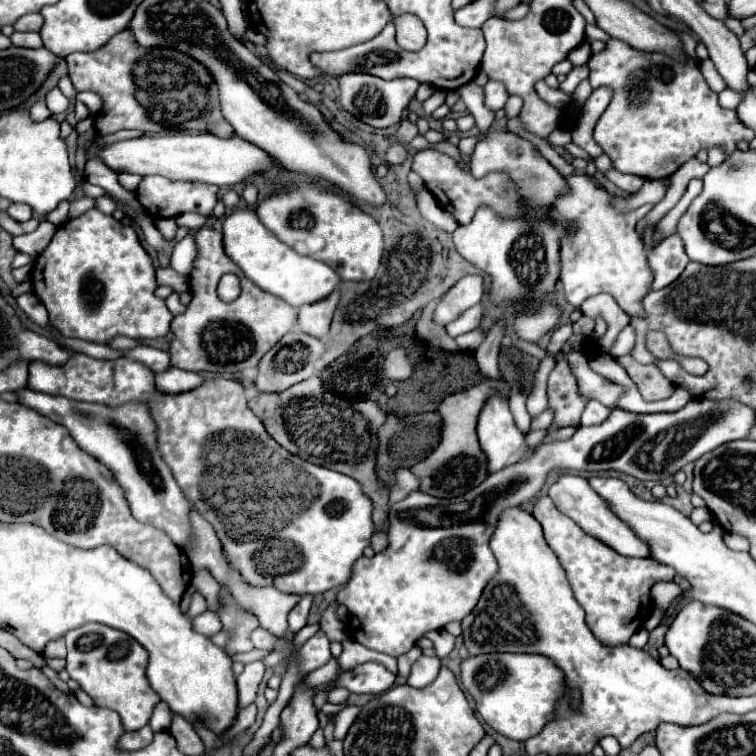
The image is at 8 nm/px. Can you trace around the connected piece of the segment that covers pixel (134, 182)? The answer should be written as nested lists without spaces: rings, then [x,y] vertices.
[[[120,173],[118,174],[118,181],[122,187],[129,191],[135,191],[142,177],[135,174]]]

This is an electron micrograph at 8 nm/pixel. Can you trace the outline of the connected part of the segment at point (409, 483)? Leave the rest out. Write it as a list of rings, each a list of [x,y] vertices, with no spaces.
[[[398,469],[394,475],[396,475],[396,481],[390,489],[390,505],[396,501],[402,501],[402,497],[406,497],[410,491],[418,489],[418,477],[414,477],[414,473],[410,473],[410,469]]]

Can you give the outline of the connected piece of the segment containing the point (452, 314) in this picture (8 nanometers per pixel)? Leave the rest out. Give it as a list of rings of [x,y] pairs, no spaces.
[[[466,275],[444,295],[433,316],[435,323],[446,326],[468,307],[484,299],[484,281],[480,275]]]

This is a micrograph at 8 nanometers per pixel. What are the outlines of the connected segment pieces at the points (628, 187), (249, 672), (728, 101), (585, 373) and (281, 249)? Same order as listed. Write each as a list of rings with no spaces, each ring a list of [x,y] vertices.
[[[608,169],[604,171],[604,175],[608,177],[608,181],[612,181],[616,187],[620,187],[622,191],[626,191],[628,195],[634,195],[640,191],[644,179],[638,177],[638,175],[626,175],[626,173],[620,173],[616,169]]]
[[[260,660],[246,664],[242,673],[238,675],[236,681],[239,693],[239,709],[250,705],[254,701],[265,670],[266,667],[263,661]]]
[[[724,89],[722,93],[720,93],[720,107],[724,107],[724,109],[734,109],[738,105],[738,95],[734,93],[734,91],[730,91],[730,89]]]
[[[584,351],[566,353],[566,359],[570,361],[572,373],[578,379],[580,393],[586,395],[588,399],[596,399],[612,409],[618,403],[618,399],[624,395],[624,387],[610,383],[608,379],[602,379],[598,373],[588,369],[588,359],[586,359]]]
[[[236,209],[230,217],[226,217],[224,251],[256,287],[286,301],[292,307],[326,299],[340,283],[338,275],[326,263],[294,253],[288,245],[266,231],[266,227],[260,225],[254,209]]]

